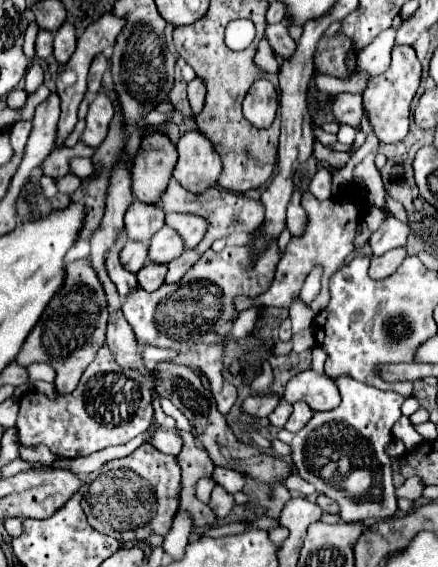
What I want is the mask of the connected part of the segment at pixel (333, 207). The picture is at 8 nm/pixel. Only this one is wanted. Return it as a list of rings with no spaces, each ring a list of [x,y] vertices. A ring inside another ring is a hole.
[[[306,191],[302,195],[302,207],[306,209],[308,213],[308,225],[306,225],[306,233],[298,239],[292,239],[288,243],[288,249],[286,249],[286,255],[282,257],[282,261],[278,263],[276,267],[276,275],[274,275],[274,281],[272,285],[268,287],[268,291],[264,291],[260,297],[236,297],[234,299],[234,307],[240,311],[246,311],[250,307],[282,307],[282,309],[288,309],[290,303],[294,301],[294,297],[300,293],[308,273],[314,269],[314,267],[322,267],[322,289],[320,293],[316,295],[316,299],[312,301],[310,309],[314,313],[320,313],[326,305],[328,305],[328,279],[332,273],[336,273],[344,261],[344,257],[348,253],[354,251],[354,237],[358,233],[358,225],[362,221],[362,203],[358,207],[358,203],[354,201],[352,195],[342,195],[340,201],[336,199],[326,199],[326,201],[318,201],[310,191]]]

